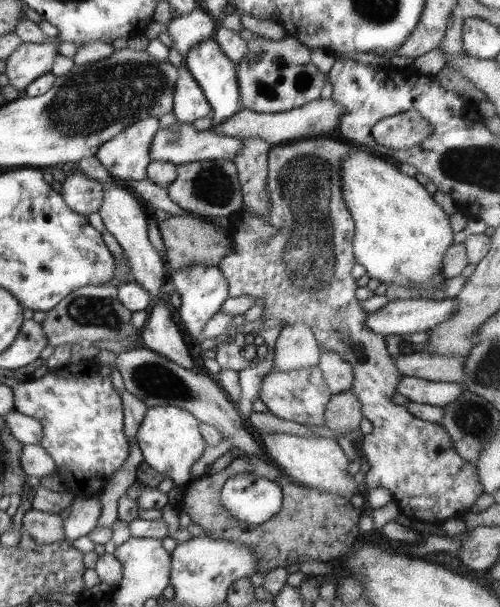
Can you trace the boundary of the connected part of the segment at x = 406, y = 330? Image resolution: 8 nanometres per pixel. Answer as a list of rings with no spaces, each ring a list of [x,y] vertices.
[[[446,297],[445,299],[398,299],[388,302],[377,311],[368,313],[365,316],[364,324],[367,329],[381,335],[409,335],[410,333],[421,333],[433,329],[438,323],[449,319],[458,306],[456,298]]]

